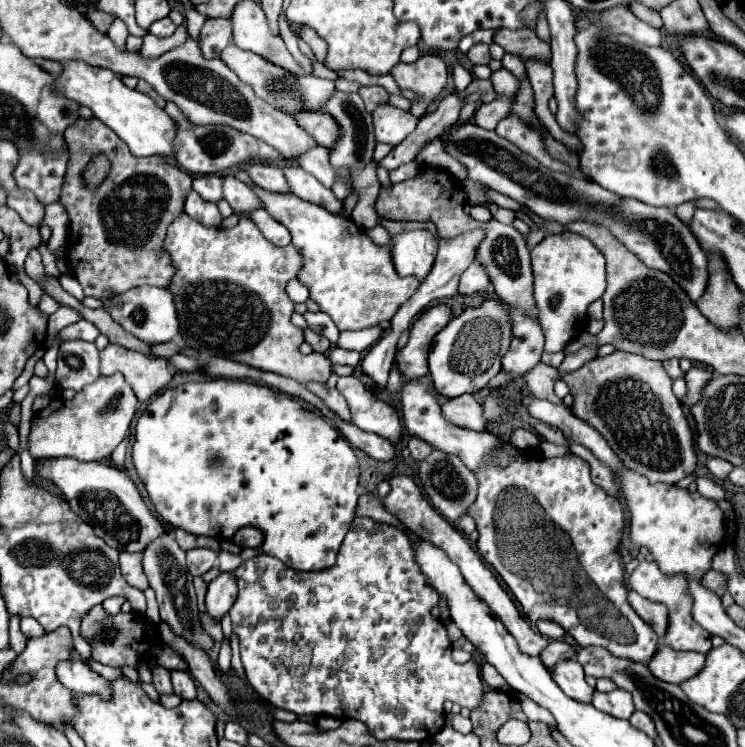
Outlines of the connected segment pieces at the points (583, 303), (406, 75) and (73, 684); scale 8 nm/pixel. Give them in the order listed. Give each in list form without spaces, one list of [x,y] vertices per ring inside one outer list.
[[[562,232],[562,234],[550,234],[546,236],[540,244],[536,244],[532,248],[532,270],[534,270],[534,298],[536,298],[536,306],[540,310],[540,326],[546,338],[544,344],[544,352],[560,352],[564,350],[564,346],[574,340],[580,332],[584,332],[586,324],[588,324],[588,316],[586,310],[588,306],[598,300],[604,290],[606,290],[606,264],[604,264],[604,256],[602,252],[584,236],[578,234],[570,234],[570,232]]]
[[[426,54],[420,56],[414,64],[396,64],[392,68],[392,76],[400,90],[410,90],[416,94],[416,100],[412,100],[410,106],[410,114],[420,118],[446,88],[448,68],[440,56]]]
[[[80,660],[58,664],[56,674],[58,674],[58,680],[78,696],[96,694],[96,696],[102,696],[102,700],[110,700],[110,696],[114,694],[110,688],[112,684],[100,674],[96,674],[94,670],[90,670]]]

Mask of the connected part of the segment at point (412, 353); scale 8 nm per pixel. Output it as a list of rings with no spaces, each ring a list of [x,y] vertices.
[[[438,304],[428,308],[410,328],[408,344],[396,354],[398,368],[402,378],[418,378],[428,374],[428,352],[434,336],[450,322],[452,310],[446,304]]]

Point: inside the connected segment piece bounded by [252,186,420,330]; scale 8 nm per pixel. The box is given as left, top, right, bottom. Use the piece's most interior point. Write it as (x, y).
(351, 278)

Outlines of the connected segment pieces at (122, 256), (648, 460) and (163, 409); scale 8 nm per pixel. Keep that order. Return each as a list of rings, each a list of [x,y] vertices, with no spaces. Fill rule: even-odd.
[[[78,118],[72,126],[64,132],[66,144],[72,152],[70,168],[66,174],[66,188],[62,188],[60,204],[66,208],[70,216],[70,238],[66,242],[66,262],[84,288],[86,296],[94,296],[98,300],[104,300],[108,294],[122,294],[136,286],[166,286],[170,284],[170,278],[174,276],[174,266],[170,264],[170,258],[162,250],[162,240],[166,236],[166,228],[178,212],[182,212],[182,200],[186,198],[186,192],[192,188],[192,178],[188,172],[180,170],[176,164],[168,162],[166,156],[146,156],[136,158],[130,154],[128,146],[116,136],[114,130],[110,130],[106,124],[102,124],[98,118]],[[98,152],[104,152],[110,160],[110,172],[102,186],[96,190],[90,190],[84,182],[84,170],[90,164],[90,158],[94,158]]]
[[[616,350],[610,356],[592,358],[576,372],[566,374],[564,380],[568,382],[570,394],[574,396],[574,404],[570,408],[574,416],[598,430],[606,438],[614,454],[626,464],[626,468],[640,476],[646,476],[650,482],[664,484],[676,484],[678,480],[694,472],[696,454],[692,446],[692,430],[688,426],[678,398],[672,392],[672,378],[666,376],[662,362],[646,360],[644,356]]]
[[[214,378],[204,382],[186,382],[176,388],[168,388],[162,394],[158,394],[148,408],[138,416],[134,426],[134,444],[132,444],[132,462],[138,472],[138,478],[146,486],[146,492],[150,496],[150,502],[154,504],[158,516],[170,524],[172,528],[182,528],[194,536],[210,536],[210,538],[232,538],[236,530],[244,526],[254,526],[264,532],[264,544],[262,550],[270,556],[276,556],[286,566],[294,570],[326,570],[336,564],[338,548],[350,530],[350,524],[354,520],[354,510],[358,502],[358,478],[360,478],[360,466],[358,458],[348,444],[348,440],[322,416],[314,414],[310,408],[306,408],[298,398],[292,398],[288,394],[276,392],[272,388],[248,382],[248,380],[232,380],[232,378]]]

